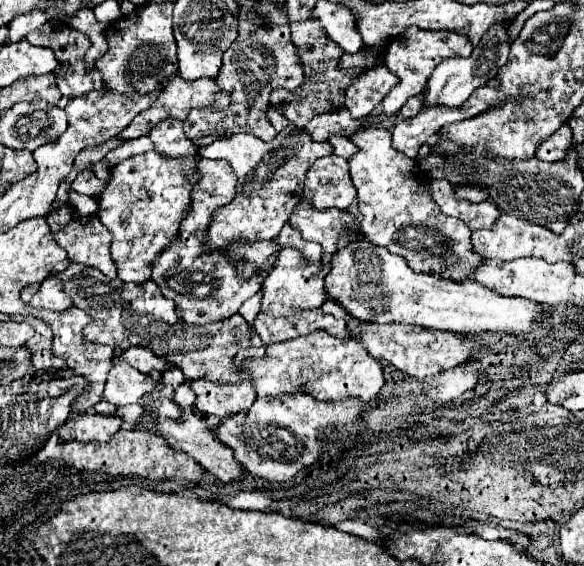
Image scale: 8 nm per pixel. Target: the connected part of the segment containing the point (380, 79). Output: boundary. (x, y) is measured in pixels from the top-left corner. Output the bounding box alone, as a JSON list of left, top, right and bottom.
[345,64,397,118]

